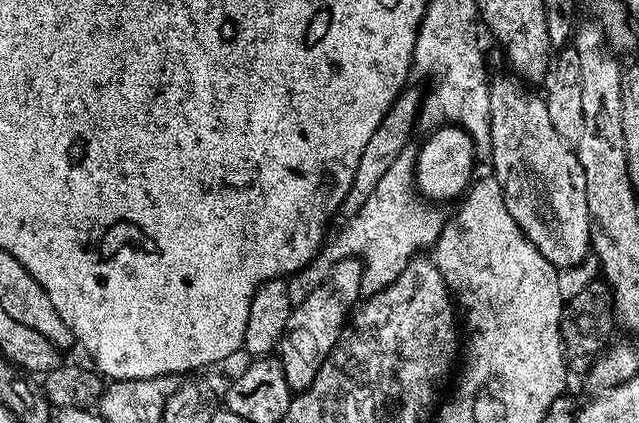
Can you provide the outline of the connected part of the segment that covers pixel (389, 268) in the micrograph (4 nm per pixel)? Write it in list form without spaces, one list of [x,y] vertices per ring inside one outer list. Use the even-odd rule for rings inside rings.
[[[411,149],[402,151],[394,164],[383,173],[382,180],[378,180],[370,200],[363,205],[362,210],[341,225],[340,235],[333,242],[331,239],[310,265],[303,266],[287,279],[293,306],[302,304],[302,300],[306,300],[306,296],[310,296],[314,288],[318,288],[318,284],[335,270],[343,258],[360,259],[364,267],[360,288],[365,295],[371,296],[398,280],[400,271],[406,268],[406,264],[410,264],[412,258],[436,245],[446,214],[436,207],[439,205],[422,200],[418,193],[416,157]]]

